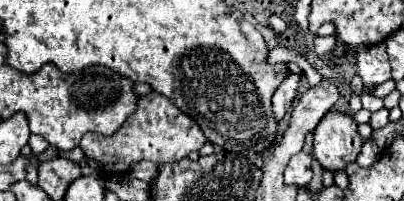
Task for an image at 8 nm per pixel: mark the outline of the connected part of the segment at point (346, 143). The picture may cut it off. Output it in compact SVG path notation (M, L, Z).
M339 111L325 115L313 133L313 155L323 165L323 169L333 173L353 163L363 145L355 119Z

